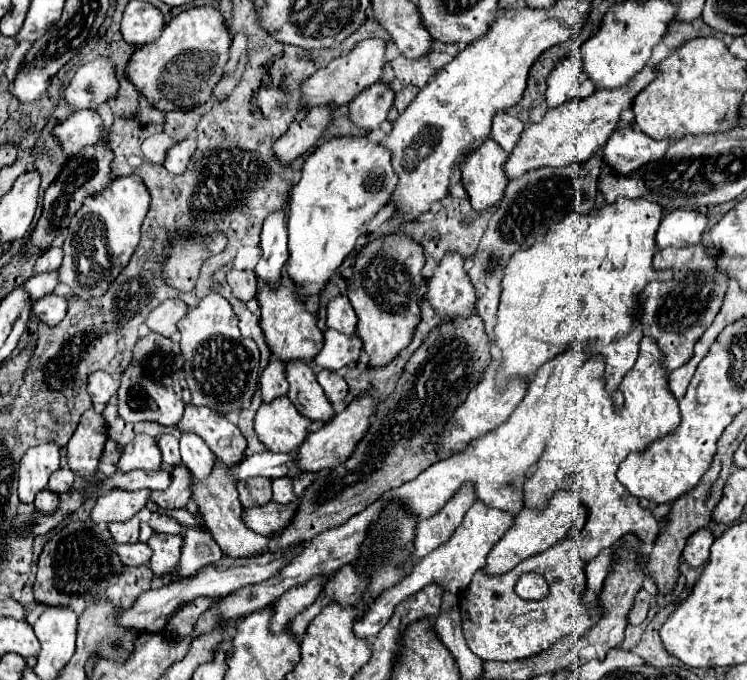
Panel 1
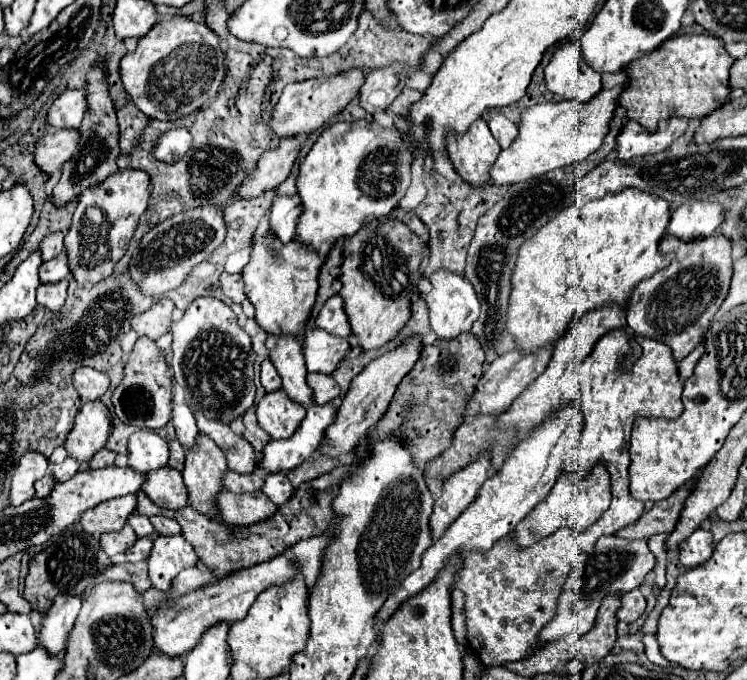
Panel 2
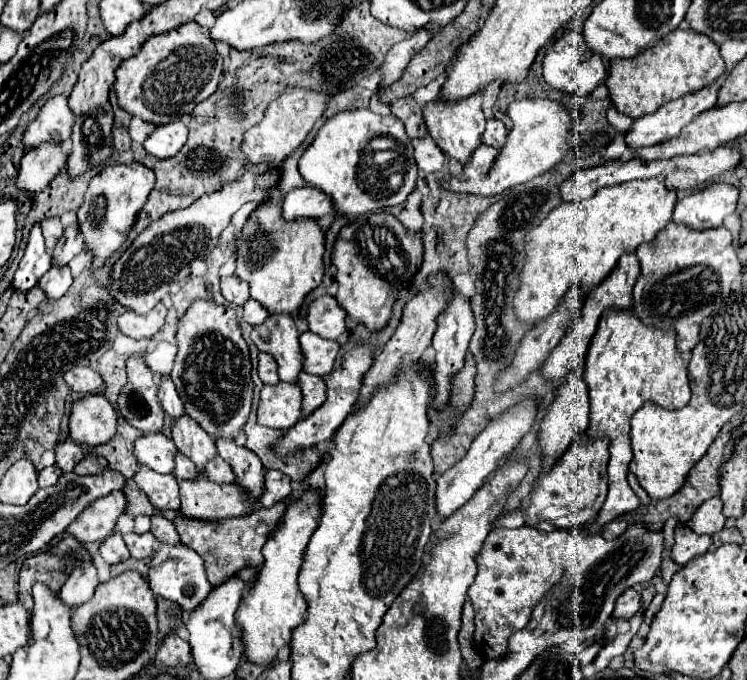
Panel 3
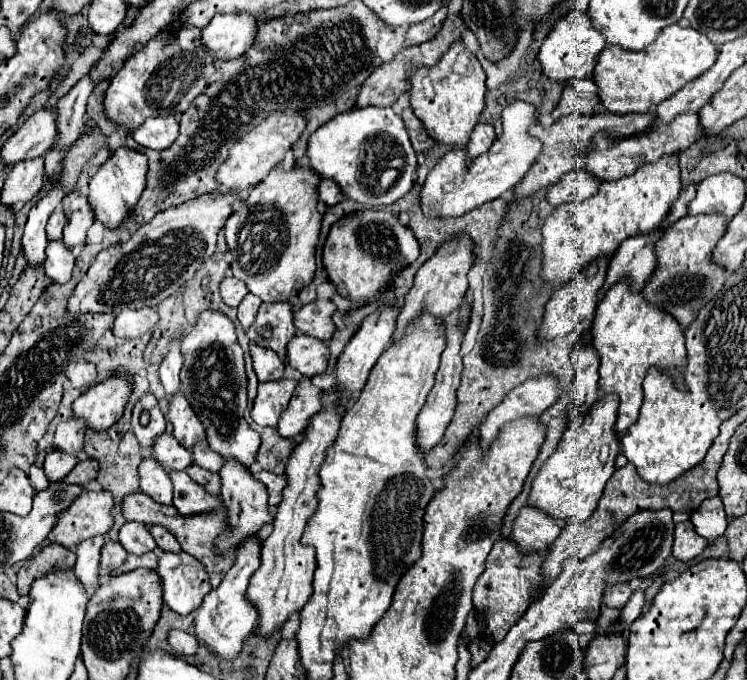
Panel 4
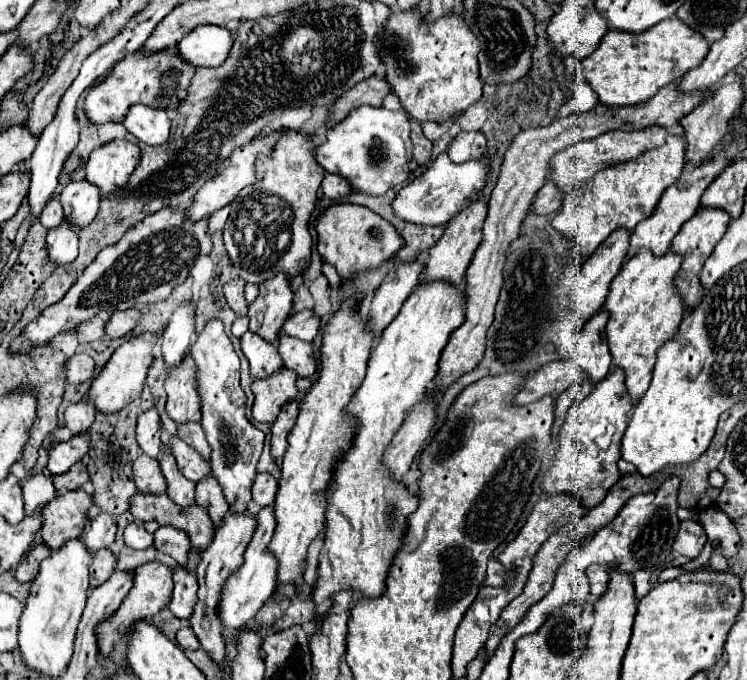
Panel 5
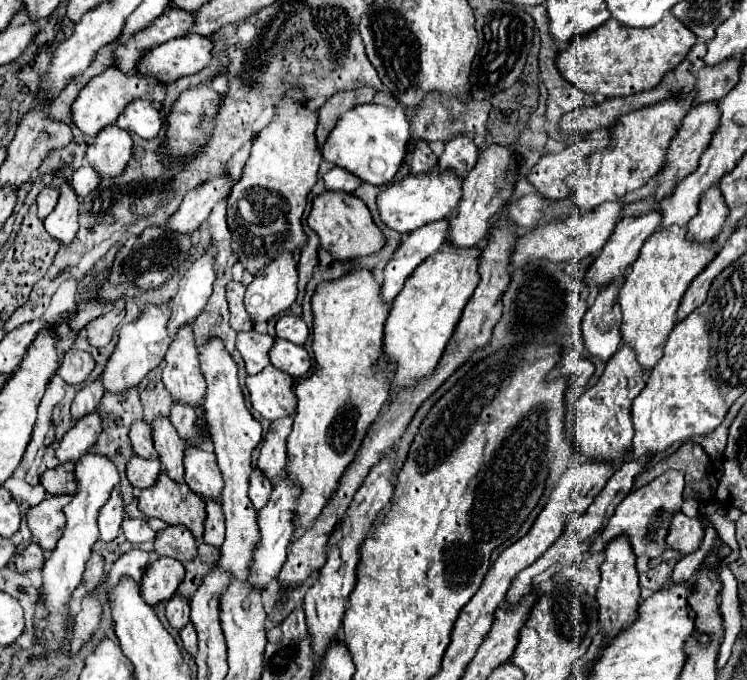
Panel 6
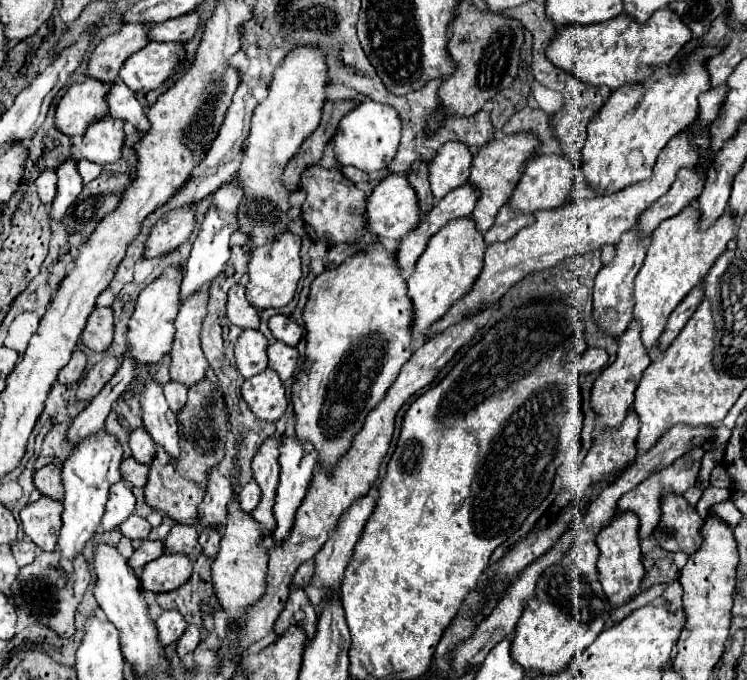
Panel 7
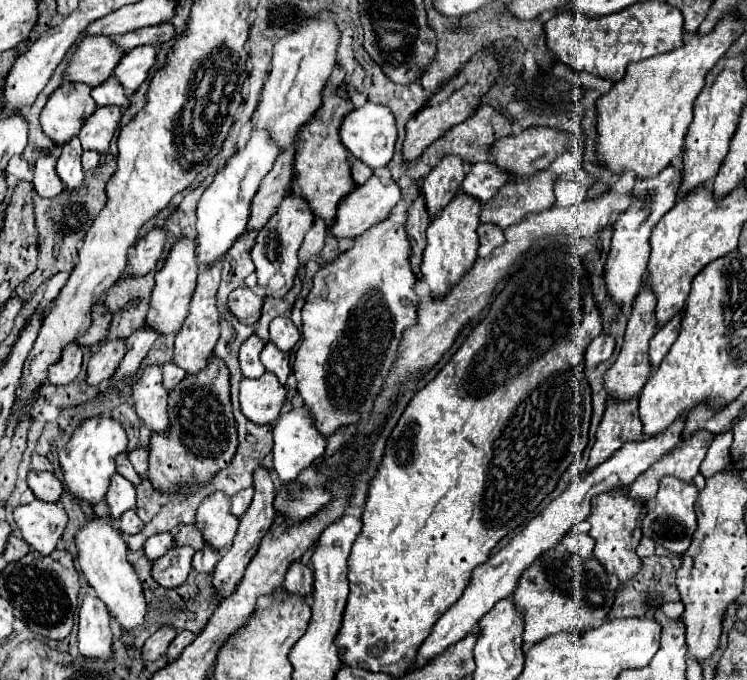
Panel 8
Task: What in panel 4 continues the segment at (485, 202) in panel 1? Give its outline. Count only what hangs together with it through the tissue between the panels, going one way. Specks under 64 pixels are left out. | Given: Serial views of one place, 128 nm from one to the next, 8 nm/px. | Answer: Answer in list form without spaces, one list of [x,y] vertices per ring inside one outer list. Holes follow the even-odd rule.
[[[456,40],[436,66],[420,66],[412,70],[408,94],[410,106],[426,126],[430,138],[454,146],[464,146],[484,110],[484,70],[478,58],[466,50],[464,40]]]

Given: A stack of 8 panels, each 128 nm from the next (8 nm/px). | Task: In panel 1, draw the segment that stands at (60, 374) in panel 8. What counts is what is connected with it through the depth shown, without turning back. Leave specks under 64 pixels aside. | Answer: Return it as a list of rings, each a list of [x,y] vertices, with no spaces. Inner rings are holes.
[[[92,372],[88,374],[88,380],[86,380],[86,388],[94,406],[104,406],[112,396],[116,396],[118,386],[120,382],[116,382],[106,372]]]

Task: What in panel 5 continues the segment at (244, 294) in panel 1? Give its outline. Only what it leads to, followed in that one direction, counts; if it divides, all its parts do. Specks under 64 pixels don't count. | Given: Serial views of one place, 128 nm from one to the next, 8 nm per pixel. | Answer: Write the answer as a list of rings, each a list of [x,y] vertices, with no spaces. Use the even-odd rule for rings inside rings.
[[[232,278],[230,282],[224,284],[224,296],[228,306],[236,312],[236,316],[244,316],[248,312],[248,304],[244,300],[244,280]]]

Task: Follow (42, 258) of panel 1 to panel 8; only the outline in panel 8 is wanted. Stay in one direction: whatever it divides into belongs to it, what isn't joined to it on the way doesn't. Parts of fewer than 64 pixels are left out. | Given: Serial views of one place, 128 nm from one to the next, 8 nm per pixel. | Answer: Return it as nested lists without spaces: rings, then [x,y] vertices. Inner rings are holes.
[[[52,154],[40,156],[34,164],[34,192],[42,198],[54,198],[64,190],[60,176],[56,174],[56,158]]]

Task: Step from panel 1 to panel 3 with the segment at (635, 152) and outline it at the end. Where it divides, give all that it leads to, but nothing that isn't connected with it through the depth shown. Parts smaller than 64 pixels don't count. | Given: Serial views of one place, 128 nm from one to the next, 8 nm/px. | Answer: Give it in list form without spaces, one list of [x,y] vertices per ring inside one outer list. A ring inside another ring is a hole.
[[[726,74],[720,76],[720,80],[714,80],[712,84],[700,88],[700,92],[690,92],[690,94],[682,96],[680,100],[672,100],[672,102],[668,102],[668,104],[662,104],[662,106],[660,106],[656,112],[652,112],[652,114],[634,120],[632,130],[626,134],[626,144],[628,144],[628,148],[630,148],[630,150],[640,150],[640,148],[644,148],[644,146],[656,146],[656,144],[660,144],[660,142],[664,142],[664,140],[670,140],[670,138],[680,136],[680,130],[682,130],[684,126],[688,126],[688,124],[694,120],[694,116],[698,116],[698,114],[704,112],[704,110],[714,108],[716,100],[718,100],[718,90],[722,88],[724,80],[726,80]]]

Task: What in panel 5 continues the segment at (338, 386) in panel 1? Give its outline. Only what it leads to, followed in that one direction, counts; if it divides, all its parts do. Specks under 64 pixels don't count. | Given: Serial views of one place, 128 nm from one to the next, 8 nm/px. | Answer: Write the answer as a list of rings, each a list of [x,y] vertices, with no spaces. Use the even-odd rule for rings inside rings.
[[[294,400],[294,402],[288,402],[280,410],[276,422],[272,424],[272,442],[270,442],[272,448],[270,448],[270,454],[272,454],[272,458],[276,462],[280,462],[282,456],[284,456],[284,452],[286,452],[286,436],[294,428],[296,416],[298,416],[298,402]]]

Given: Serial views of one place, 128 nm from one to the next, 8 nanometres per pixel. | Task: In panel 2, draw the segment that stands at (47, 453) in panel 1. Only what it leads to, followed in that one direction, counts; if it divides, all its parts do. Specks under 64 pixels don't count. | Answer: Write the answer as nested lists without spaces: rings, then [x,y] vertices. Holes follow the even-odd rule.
[[[26,452],[20,458],[20,462],[14,470],[14,476],[12,476],[10,496],[8,496],[10,504],[18,506],[18,504],[34,498],[32,484],[36,480],[40,480],[44,474],[48,474],[48,460],[38,452]]]

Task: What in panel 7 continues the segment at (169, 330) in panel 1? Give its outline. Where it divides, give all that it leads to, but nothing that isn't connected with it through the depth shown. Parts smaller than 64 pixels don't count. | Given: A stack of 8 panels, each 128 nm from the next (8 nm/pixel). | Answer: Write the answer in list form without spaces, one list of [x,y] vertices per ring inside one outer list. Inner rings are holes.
[[[94,308],[82,332],[84,346],[94,352],[104,352],[112,344],[112,334],[112,308]]]

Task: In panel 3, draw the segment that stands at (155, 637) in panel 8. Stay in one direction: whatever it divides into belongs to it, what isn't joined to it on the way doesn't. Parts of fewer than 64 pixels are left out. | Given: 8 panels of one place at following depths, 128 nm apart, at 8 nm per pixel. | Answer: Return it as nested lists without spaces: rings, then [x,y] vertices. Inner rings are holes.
[[[158,544],[156,554],[152,558],[152,564],[150,564],[148,580],[150,580],[150,588],[154,590],[156,596],[166,598],[170,602],[176,602],[186,612],[194,610],[212,590],[208,578],[206,578],[204,562],[200,560],[200,556],[192,548],[186,548],[184,544],[176,544],[176,546]]]

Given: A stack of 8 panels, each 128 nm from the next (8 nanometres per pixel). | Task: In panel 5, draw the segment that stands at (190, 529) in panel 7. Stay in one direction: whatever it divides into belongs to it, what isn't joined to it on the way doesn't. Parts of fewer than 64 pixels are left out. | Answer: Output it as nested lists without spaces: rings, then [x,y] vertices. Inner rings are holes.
[[[160,526],[154,532],[154,546],[158,552],[164,552],[174,558],[180,566],[188,562],[188,552],[192,548],[188,534],[174,526]]]

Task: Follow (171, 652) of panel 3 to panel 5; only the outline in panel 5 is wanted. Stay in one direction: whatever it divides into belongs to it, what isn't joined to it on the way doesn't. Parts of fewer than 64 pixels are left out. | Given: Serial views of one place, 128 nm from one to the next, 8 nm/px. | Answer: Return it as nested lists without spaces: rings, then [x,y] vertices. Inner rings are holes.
[[[182,628],[182,630],[178,630],[176,638],[178,638],[178,646],[184,648],[184,650],[198,650],[198,648],[200,648],[200,642],[198,642],[196,634],[192,632],[192,628]]]

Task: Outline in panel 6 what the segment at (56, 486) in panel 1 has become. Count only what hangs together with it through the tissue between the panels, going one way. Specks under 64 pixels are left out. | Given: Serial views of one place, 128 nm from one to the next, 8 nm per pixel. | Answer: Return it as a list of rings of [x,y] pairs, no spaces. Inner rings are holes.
[[[92,380],[82,390],[76,392],[76,396],[72,400],[72,416],[82,418],[82,416],[94,412],[96,406],[100,404],[102,396],[104,396],[104,386],[100,384],[100,380]]]

